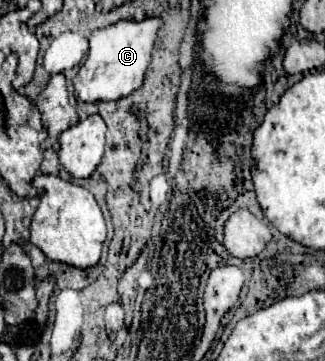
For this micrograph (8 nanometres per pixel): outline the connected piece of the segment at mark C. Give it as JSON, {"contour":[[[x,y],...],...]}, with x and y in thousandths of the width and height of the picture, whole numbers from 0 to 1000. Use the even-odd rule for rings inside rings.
{"contour":[[[468,44],[431,61],[418,55],[363,55],[326,78],[283,89],[277,144],[258,177],[246,183],[228,216],[234,271],[252,283],[308,283],[308,277],[369,277],[443,233],[455,177],[468,166],[468,133],[498,78],[498,50]]]}

